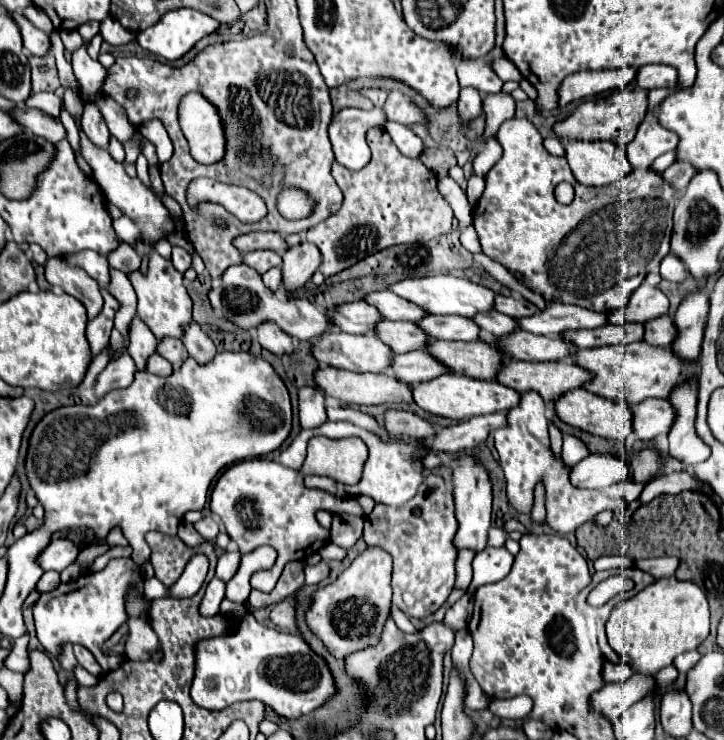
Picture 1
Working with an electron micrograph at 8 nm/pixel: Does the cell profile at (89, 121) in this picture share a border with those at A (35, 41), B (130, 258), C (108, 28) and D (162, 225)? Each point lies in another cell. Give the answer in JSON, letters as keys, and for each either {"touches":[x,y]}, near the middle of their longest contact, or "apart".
{"A":"apart","B":"apart","C":"apart","D":{"touches":[91,141]}}

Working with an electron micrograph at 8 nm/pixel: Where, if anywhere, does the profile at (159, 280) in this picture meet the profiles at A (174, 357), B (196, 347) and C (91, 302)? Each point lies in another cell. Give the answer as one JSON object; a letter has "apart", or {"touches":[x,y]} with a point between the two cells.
{"A":{"touches":[169,336]},"B":{"touches":[182,326]},"C":"apart"}

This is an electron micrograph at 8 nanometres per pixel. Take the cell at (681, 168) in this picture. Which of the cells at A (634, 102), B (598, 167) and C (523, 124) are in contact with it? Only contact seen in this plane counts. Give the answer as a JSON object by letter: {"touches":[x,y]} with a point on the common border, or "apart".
{"A":"apart","B":"apart","C":{"touches":[670,183]}}

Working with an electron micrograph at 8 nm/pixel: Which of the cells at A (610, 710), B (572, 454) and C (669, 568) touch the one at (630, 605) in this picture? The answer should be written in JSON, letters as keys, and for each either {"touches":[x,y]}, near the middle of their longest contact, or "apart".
{"A":{"touches":[643,675]},"B":"apart","C":{"touches":[665,575]}}

